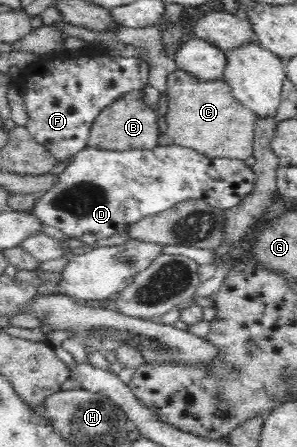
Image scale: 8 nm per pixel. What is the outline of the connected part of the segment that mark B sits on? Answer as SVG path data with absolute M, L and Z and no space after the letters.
M143 89L126 92L97 116L90 128L88 146L106 151L124 151L131 149L152 149L158 144L159 113L143 100Z

